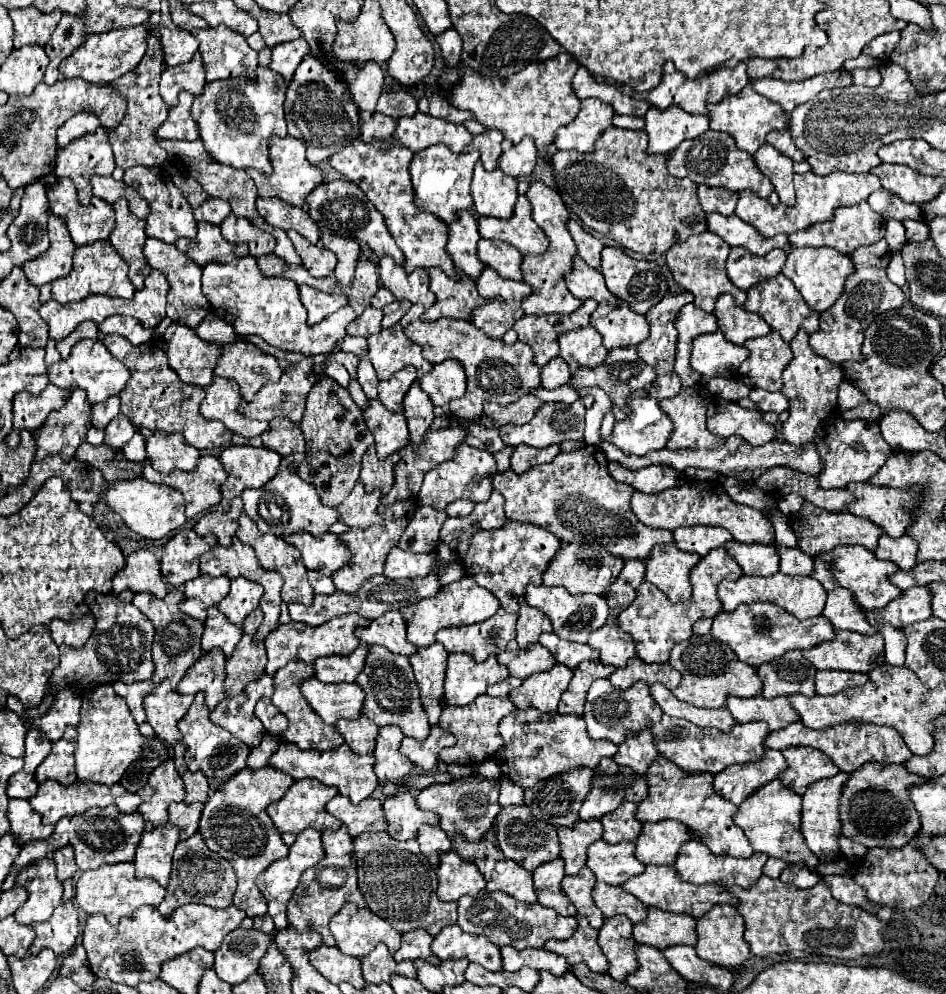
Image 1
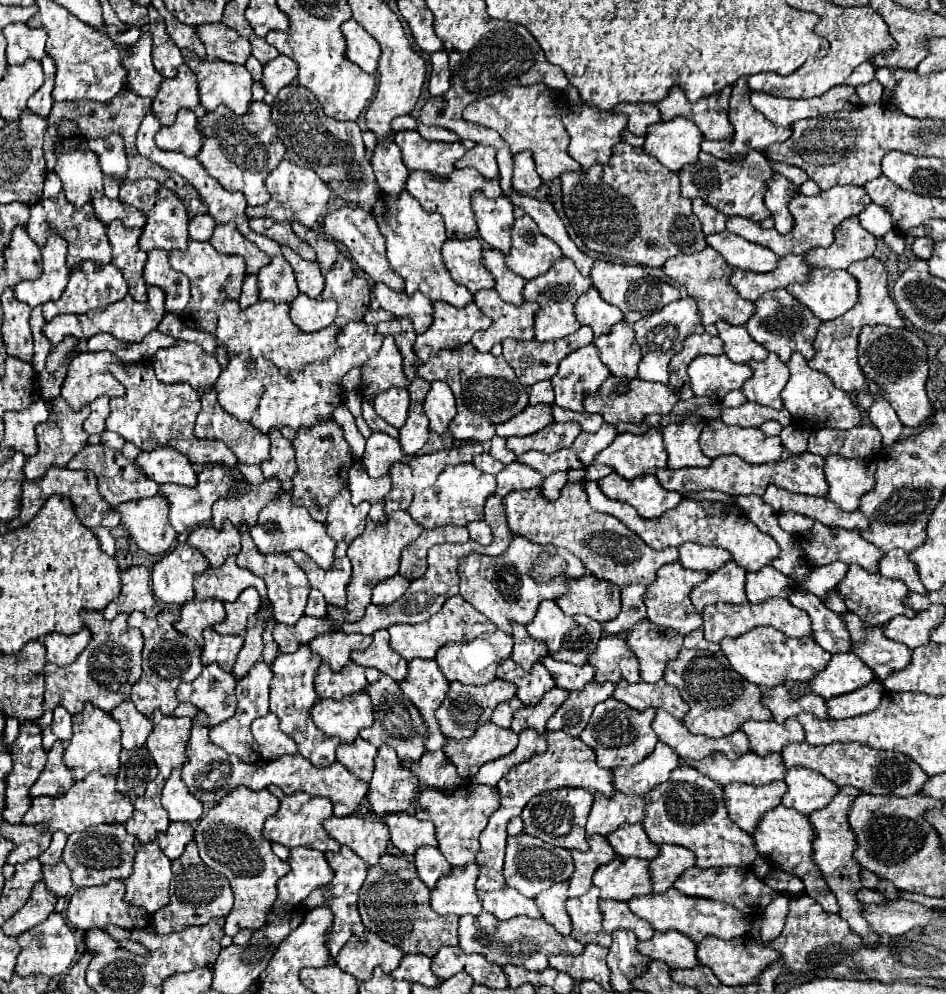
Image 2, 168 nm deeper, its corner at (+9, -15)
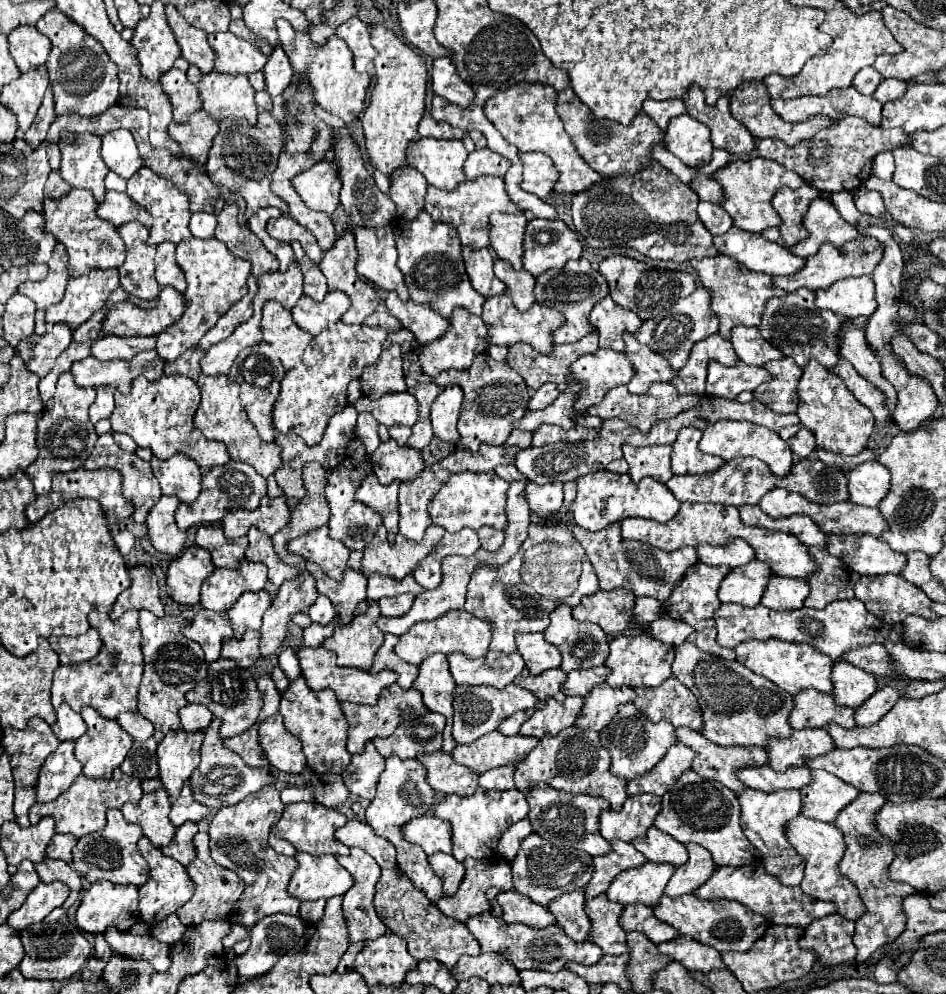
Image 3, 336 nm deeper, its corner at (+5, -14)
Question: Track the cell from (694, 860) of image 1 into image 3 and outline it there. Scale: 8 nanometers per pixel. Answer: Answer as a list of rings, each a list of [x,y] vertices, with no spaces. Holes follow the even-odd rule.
[[[750,864],[750,866],[738,866],[738,868],[732,868],[732,866],[718,868],[714,872],[714,876],[706,884],[702,884],[694,894],[700,898],[708,898],[708,900],[712,900],[712,898],[736,900],[736,902],[748,906],[750,910],[754,910],[756,914],[762,914],[764,918],[768,918],[770,924],[792,924],[792,926],[806,928],[812,924],[812,920],[824,918],[824,916],[836,912],[836,904],[806,896],[800,890],[800,886],[792,886],[792,888],[782,886],[780,880],[776,880],[776,876],[768,874],[762,864]]]

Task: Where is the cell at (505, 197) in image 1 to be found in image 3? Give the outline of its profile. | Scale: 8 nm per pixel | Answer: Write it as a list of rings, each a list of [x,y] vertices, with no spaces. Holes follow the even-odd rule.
[[[492,214],[490,216],[492,230],[490,230],[490,242],[498,258],[510,262],[516,270],[522,270],[522,256],[524,256],[524,226],[528,220],[524,214]]]

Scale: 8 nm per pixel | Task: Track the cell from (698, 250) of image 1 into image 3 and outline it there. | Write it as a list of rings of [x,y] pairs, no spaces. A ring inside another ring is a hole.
[[[714,256],[714,258],[702,258],[690,262],[694,270],[700,276],[700,282],[704,288],[712,292],[712,310],[720,318],[720,330],[718,334],[726,340],[730,340],[730,330],[734,326],[760,326],[764,306],[770,298],[784,296],[786,292],[774,286],[774,278],[768,274],[758,274],[748,270],[744,264],[728,258],[728,256]]]

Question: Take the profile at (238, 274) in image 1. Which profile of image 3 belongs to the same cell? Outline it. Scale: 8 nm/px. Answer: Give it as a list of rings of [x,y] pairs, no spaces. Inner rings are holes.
[[[274,300],[266,302],[262,308],[262,332],[264,340],[278,348],[278,358],[286,370],[302,360],[304,348],[312,342],[312,336],[300,330],[292,314]]]

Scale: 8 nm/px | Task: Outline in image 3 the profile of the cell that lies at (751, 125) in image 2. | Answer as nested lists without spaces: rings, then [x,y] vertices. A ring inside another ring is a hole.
[[[748,82],[744,84],[740,90],[732,92],[730,94],[730,112],[732,116],[742,122],[756,138],[780,138],[782,142],[786,142],[788,146],[794,146],[798,142],[804,142],[804,140],[810,140],[816,132],[828,128],[828,126],[834,126],[836,120],[832,118],[824,118],[824,116],[812,116],[804,122],[796,122],[796,124],[790,124],[790,122],[784,122],[770,106],[770,94],[768,90],[762,86],[762,82]]]

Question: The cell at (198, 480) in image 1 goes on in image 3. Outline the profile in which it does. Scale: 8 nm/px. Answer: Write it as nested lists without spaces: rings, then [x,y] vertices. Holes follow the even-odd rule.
[[[230,460],[222,466],[214,466],[206,472],[206,482],[202,486],[200,496],[190,504],[180,504],[176,510],[176,524],[180,530],[188,530],[196,524],[214,524],[224,518],[226,512],[232,508],[236,510],[256,510],[260,506],[260,500],[266,496],[266,480],[256,474],[256,470],[244,462]]]

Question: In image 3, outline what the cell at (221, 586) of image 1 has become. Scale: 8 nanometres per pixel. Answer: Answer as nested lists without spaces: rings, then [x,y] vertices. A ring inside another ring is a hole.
[[[200,610],[194,618],[194,622],[184,628],[182,632],[186,638],[192,638],[198,642],[206,654],[206,662],[216,662],[220,658],[222,642],[232,638],[232,624],[226,612],[212,612],[212,610]]]

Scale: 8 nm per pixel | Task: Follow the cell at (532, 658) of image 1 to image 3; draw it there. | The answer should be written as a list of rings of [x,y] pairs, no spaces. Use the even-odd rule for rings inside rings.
[[[558,668],[558,670],[546,670],[544,674],[534,678],[534,684],[538,688],[536,698],[540,698],[542,702],[546,698],[556,698],[558,702],[562,702],[566,696],[562,694],[562,684],[566,682],[566,674]]]

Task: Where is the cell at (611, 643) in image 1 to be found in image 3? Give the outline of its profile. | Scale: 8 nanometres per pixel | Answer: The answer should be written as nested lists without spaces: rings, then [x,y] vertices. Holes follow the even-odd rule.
[[[638,634],[638,636],[616,636],[610,642],[610,656],[606,660],[606,666],[610,668],[610,676],[606,678],[606,684],[612,688],[628,686],[628,688],[640,688],[640,686],[660,686],[666,678],[672,674],[672,662],[674,662],[674,646],[664,644],[650,634]]]

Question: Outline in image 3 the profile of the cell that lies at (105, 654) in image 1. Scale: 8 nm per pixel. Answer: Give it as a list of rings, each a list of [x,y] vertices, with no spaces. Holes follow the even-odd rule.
[[[92,612],[88,614],[90,626],[94,626],[102,636],[102,650],[96,658],[84,664],[60,666],[54,672],[52,682],[52,706],[58,708],[62,702],[68,704],[74,712],[80,712],[82,706],[92,706],[96,712],[106,718],[116,720],[120,712],[136,710],[136,694],[142,680],[142,650],[140,650],[140,628],[138,612],[126,612],[122,618],[112,620],[108,614]]]

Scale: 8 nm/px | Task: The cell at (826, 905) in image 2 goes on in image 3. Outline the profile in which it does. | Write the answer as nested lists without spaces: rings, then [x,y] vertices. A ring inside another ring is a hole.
[[[798,816],[788,826],[788,840],[806,862],[806,872],[804,872],[804,882],[802,882],[804,894],[818,898],[818,900],[834,902],[838,906],[838,914],[848,920],[860,918],[864,914],[864,902],[860,900],[856,886],[846,876],[842,876],[838,870],[838,864],[840,864],[844,850],[846,850],[846,842],[844,842],[842,832],[834,824],[816,822],[816,820],[808,820],[804,816]]]

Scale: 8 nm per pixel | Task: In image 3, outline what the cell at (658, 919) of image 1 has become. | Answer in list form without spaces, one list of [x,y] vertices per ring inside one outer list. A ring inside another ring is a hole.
[[[678,936],[670,942],[664,942],[658,946],[660,952],[664,956],[672,956],[676,962],[680,962],[682,966],[686,966],[688,970],[698,970],[698,972],[712,972],[712,970],[724,970],[724,962],[722,956],[710,948],[704,946],[692,938],[684,938]]]

